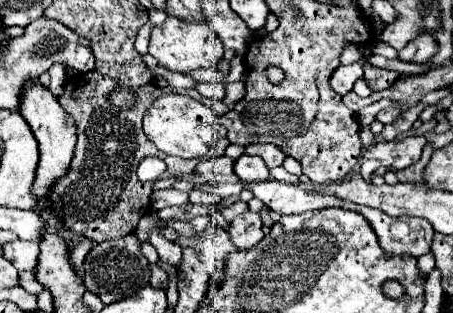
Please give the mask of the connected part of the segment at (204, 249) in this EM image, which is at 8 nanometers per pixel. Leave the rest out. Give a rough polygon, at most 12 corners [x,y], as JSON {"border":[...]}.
{"border":[[210,225],[201,238],[178,239],[162,229],[166,239],[200,251],[214,285],[220,283],[224,261],[236,251],[226,231]]}

